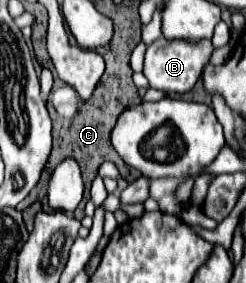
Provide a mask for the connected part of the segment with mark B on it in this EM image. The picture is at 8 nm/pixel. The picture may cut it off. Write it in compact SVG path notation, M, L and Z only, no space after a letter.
M158 38L146 50L144 76L148 78L150 88L164 90L164 92L184 94L184 92L188 92L188 90L194 88L194 84L200 78L204 66L208 64L212 52L214 52L214 46L212 46L210 40L190 42L190 40L166 40L166 38Z

